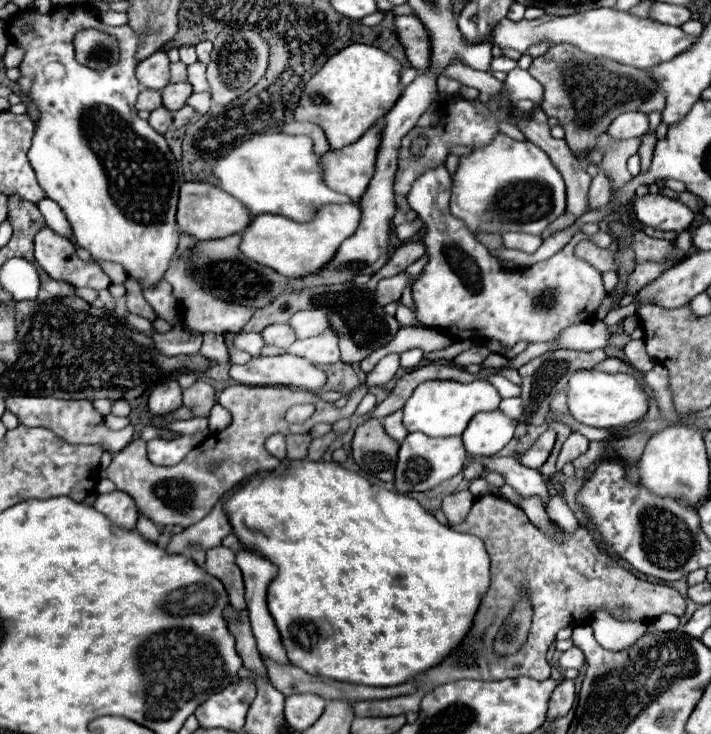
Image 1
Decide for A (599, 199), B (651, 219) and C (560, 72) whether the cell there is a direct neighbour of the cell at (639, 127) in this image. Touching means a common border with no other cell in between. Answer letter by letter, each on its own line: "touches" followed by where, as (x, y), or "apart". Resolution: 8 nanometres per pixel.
A: apart
B: apart
C: touches (620, 115)

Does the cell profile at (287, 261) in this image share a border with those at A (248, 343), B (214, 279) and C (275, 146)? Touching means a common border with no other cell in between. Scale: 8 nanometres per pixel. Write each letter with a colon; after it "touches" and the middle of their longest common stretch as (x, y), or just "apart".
A: apart
B: touches (257, 262)
C: touches (303, 220)

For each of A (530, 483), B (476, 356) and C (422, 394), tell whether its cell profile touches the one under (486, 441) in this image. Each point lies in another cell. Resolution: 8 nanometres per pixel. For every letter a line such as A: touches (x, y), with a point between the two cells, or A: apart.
A: touches (484, 456)
B: apart
C: touches (475, 414)

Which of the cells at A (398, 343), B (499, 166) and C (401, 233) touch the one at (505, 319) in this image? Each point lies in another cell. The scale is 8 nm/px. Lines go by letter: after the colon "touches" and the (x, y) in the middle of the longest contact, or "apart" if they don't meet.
A: touches (440, 329)
B: touches (451, 212)
C: touches (422, 226)

